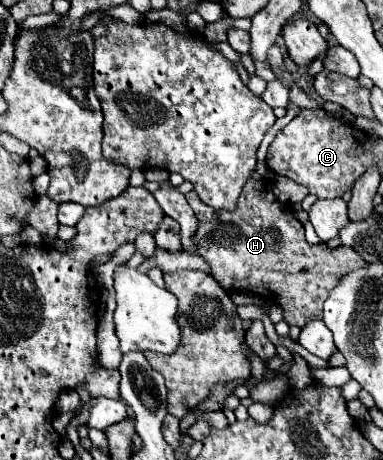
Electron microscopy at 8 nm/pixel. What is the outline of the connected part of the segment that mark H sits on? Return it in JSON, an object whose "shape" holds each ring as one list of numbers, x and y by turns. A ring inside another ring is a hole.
{"shape":[[249,178,247,184,243,186,237,208,231,214,205,206,203,202,199,202,199,196,193,190,187,194,187,202,189,202,189,206,193,208,193,212,199,218,199,228,195,232,195,242,199,244,197,252,211,266,215,280,229,292,247,292,247,290,251,290,253,294,257,294,261,298,277,302,283,308,283,320,289,326,303,328,309,320,321,318,323,302,329,298,329,294,337,286,339,278,343,278,343,274,349,274,351,270,365,264,365,260,349,246,339,246,339,248,331,250,323,242,321,244,309,244,305,240,303,224,295,218,291,206,281,204,273,196,271,184,267,184,265,180]]}

